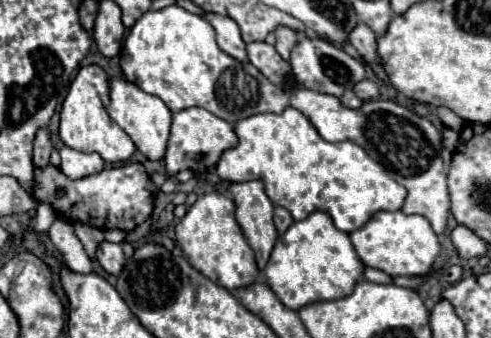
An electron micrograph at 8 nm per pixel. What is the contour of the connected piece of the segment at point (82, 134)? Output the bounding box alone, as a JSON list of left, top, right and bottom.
[59,65,135,165]

